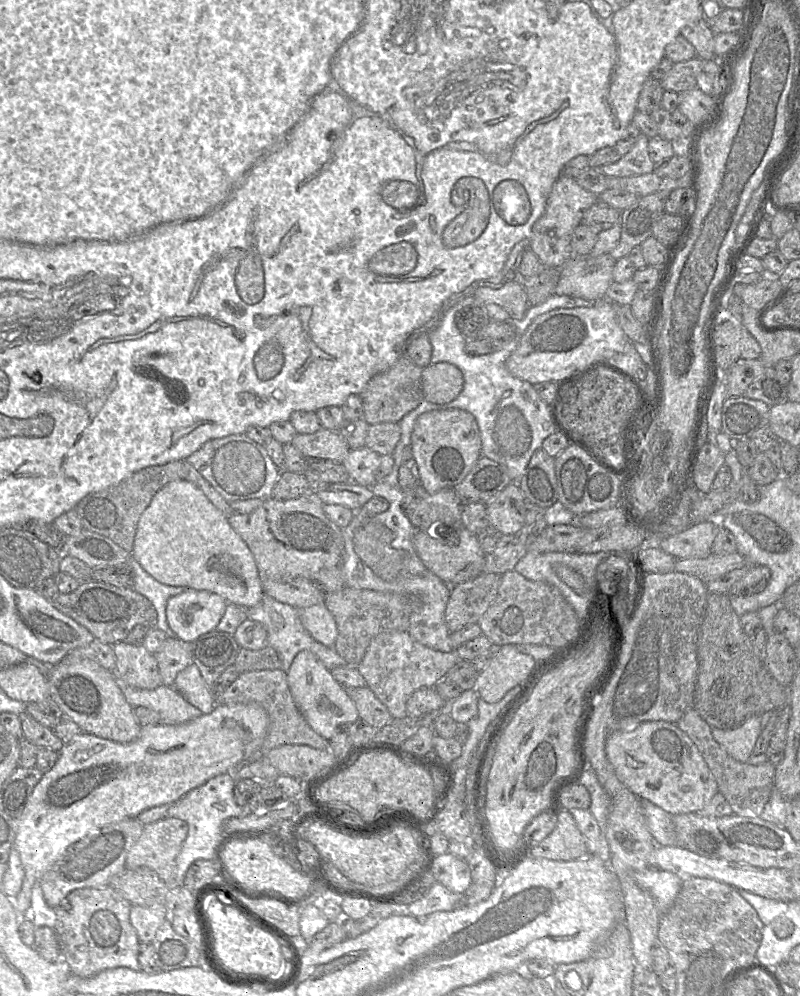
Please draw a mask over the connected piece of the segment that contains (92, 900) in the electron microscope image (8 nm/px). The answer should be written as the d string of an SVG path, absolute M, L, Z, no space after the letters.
M111 886L73 890L55 907L56 924L62 961L70 973L88 978L103 970L118 967L140 971L140 941L130 922L132 904Z

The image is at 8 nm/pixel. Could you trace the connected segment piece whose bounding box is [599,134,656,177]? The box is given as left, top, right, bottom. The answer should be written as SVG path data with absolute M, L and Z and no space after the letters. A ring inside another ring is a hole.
M640 134L632 148L616 162L605 164L600 171L606 177L630 177L655 171L649 157L647 136Z

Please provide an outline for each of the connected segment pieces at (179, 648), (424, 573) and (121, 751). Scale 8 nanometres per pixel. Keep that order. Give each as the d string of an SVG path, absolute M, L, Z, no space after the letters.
M167 637L159 650L153 654L160 671L162 684L174 687L179 672L192 664L191 643Z
M389 504L386 511L375 515L362 515L356 511L350 523L342 529L344 538L344 559L340 566L345 586L356 589L368 589L393 593L415 593L423 597L423 605L412 613L408 634L417 642L441 652L453 651L450 632L445 623L445 608L449 598L451 586L427 569L418 557L413 536L415 527L406 516L403 508Z
M246 702L234 705L216 704L211 713L203 714L200 717L183 724L168 725L159 723L142 726L138 738L126 744L100 738L86 732L81 732L75 735L68 743L64 744L61 751L59 751L59 757L56 764L50 771L43 774L40 781L34 787L22 815L18 819L15 819L16 836L13 849L19 853L20 861L25 871L25 877L21 890L15 896L15 898L13 898L13 900L15 908L21 917L24 917L24 911L30 906L31 890L33 885L38 882L38 879L44 873L44 871L51 864L53 864L73 843L77 842L91 832L99 830L105 825L119 822L128 818L134 818L142 811L149 808L160 805L174 804L184 797L189 791L203 785L209 779L217 775L227 773L228 771L232 771L232 769L239 763L246 763L245 760L248 758L263 757L264 753L261 753L261 746L266 736L268 725L269 716L263 706L256 702Z

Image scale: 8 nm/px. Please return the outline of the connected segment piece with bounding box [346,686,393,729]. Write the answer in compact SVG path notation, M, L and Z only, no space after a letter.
M368 686L346 690L357 707L359 718L375 729L382 728L393 719L387 707Z

